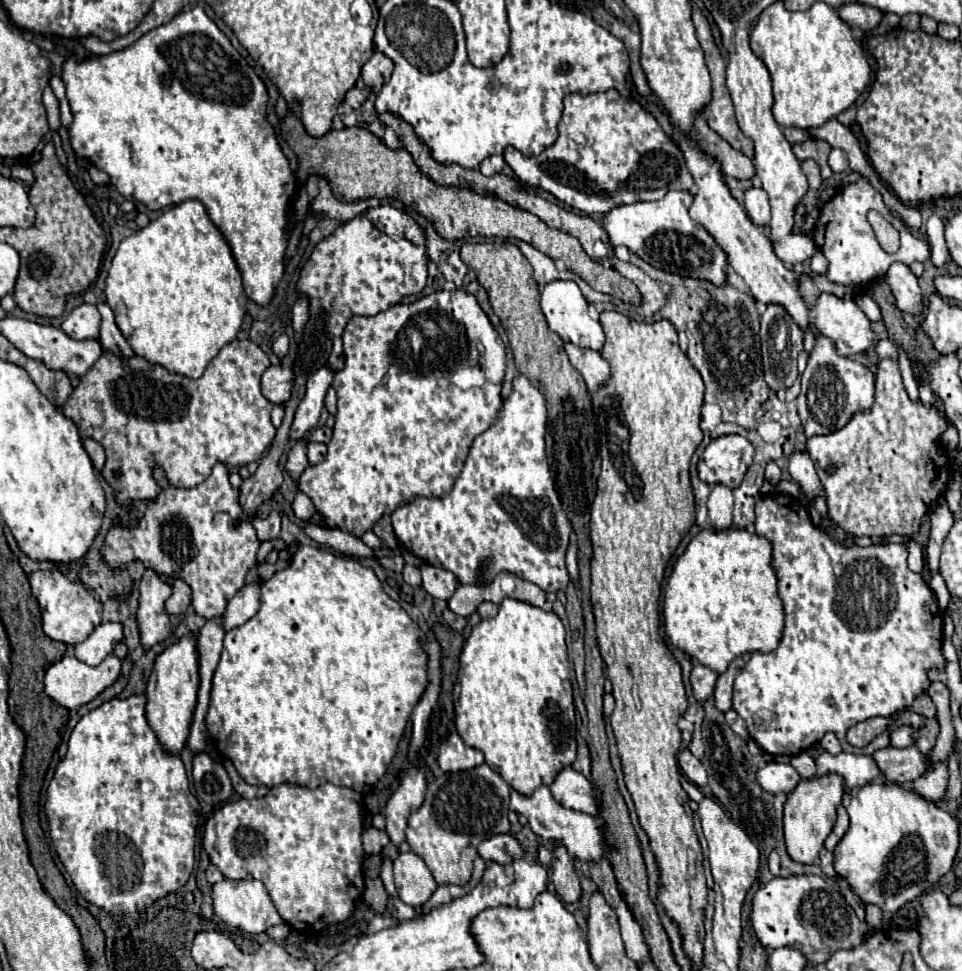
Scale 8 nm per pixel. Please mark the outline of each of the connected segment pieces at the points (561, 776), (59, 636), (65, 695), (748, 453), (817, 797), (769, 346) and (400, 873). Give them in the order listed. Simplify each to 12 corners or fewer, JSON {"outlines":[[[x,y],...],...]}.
{"outlines":[[[572,767],[550,785],[554,799],[588,815],[600,811],[600,791]],[[60,569],[34,571],[42,629],[76,645],[102,621],[102,603]],[[62,657],[44,677],[44,693],[78,709],[110,687],[122,661],[90,667]],[[746,437],[712,439],[698,461],[704,483],[740,485],[754,459]],[[838,775],[800,781],[784,803],[788,855],[816,863],[836,823]],[[780,305],[760,321],[770,391],[798,379],[802,331]],[[412,851],[394,861],[398,897],[422,907],[438,887]]]}

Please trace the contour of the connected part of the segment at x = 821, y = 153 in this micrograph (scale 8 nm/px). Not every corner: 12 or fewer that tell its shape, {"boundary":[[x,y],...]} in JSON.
{"boundary":[[808,139],[794,145],[798,161],[814,159],[824,179],[832,175],[828,167],[830,145]]}

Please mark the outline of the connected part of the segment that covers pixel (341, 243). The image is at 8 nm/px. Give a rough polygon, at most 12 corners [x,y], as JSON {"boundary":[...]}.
{"boundary":[[390,205],[314,247],[296,291],[324,313],[332,371],[348,319],[426,285],[424,231]]}

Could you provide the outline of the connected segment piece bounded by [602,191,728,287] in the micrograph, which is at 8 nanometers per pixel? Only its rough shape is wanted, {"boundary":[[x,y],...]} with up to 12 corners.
{"boundary":[[692,193],[618,205],[610,243],[724,285],[726,253],[690,219]]}

